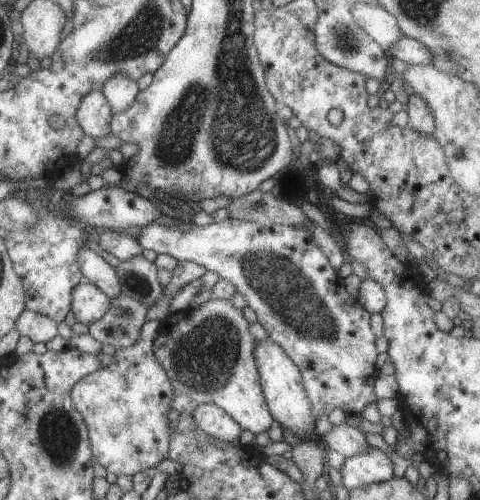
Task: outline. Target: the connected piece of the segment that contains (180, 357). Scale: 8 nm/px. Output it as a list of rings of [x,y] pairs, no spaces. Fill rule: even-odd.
[[[212,299],[197,308],[169,314],[161,320],[161,329],[154,343],[154,354],[170,377],[175,392],[174,410],[193,413],[200,405],[215,404],[230,413],[244,430],[249,430],[254,435],[267,432],[274,425],[276,419],[266,400],[255,359],[258,341],[250,332],[250,325],[243,309],[236,309],[232,301],[224,299]]]

